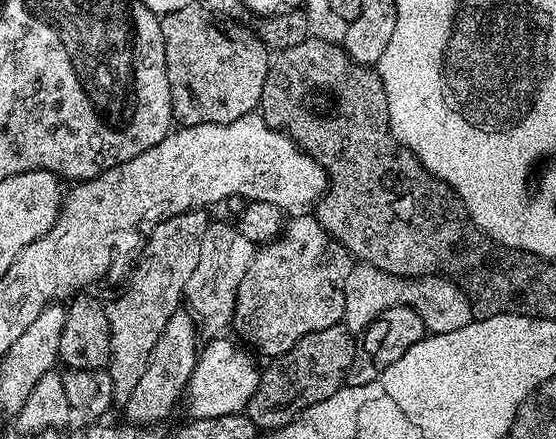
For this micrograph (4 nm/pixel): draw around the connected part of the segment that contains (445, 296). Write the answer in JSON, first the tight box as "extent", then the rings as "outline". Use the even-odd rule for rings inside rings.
{"extent":[343,264,474,335],"outline":[[[353,264],[350,275],[346,278],[346,307],[344,308],[343,326],[353,335],[363,334],[368,324],[378,319],[382,311],[390,307],[409,305],[418,310],[424,320],[424,328],[429,334],[449,333],[466,327],[474,320],[472,304],[463,289],[455,281],[439,275],[434,277],[399,277],[382,271],[373,265]]]}

